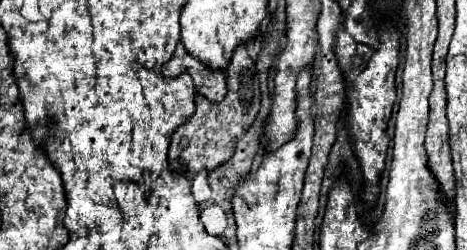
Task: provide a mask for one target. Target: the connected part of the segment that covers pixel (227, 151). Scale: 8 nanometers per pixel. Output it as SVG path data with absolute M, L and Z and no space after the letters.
M241 43L227 65L227 95L221 103L209 103L203 95L195 93L195 113L181 125L171 137L169 147L169 163L171 167L185 167L189 173L197 173L201 169L215 169L225 163L233 153L237 141L247 133L251 123L257 117L261 97L259 97L259 77L253 59L247 55L245 45Z

